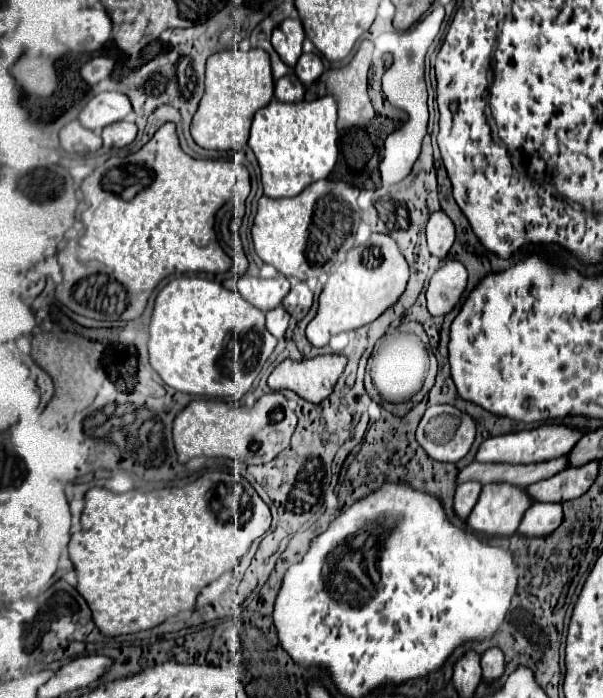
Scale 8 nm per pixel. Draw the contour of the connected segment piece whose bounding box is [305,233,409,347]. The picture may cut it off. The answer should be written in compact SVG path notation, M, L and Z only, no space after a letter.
M373 233L367 245L351 249L343 265L329 275L319 295L317 315L305 331L309 343L313 347L325 347L333 335L373 323L389 305L393 305L399 299L399 295L405 291L407 279L409 267L397 243L383 233Z

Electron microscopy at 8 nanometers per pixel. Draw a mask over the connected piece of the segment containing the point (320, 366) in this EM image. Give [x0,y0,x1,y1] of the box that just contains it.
[267,355,347,403]

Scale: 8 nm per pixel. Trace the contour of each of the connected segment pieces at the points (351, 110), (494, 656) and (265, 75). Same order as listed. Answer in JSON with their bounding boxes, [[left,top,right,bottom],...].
[[305,41,375,129],[481,647,503,681],[191,49,273,149]]

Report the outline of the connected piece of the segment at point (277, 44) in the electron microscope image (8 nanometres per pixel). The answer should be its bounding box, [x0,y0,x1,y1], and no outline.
[273,19,305,67]

